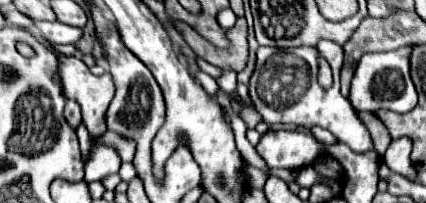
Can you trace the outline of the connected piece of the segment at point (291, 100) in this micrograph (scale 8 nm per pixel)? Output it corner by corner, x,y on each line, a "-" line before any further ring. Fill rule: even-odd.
322,39
316,47
294,47
294,49
274,49
260,47
254,75
250,79
250,101
266,123
294,123
300,127
320,125
328,129
338,141
346,143
352,151
374,149
368,127
360,121
358,113
352,109
350,101
340,93
340,67
342,67
342,45
-
318,59
326,59
334,83
324,89
318,83

